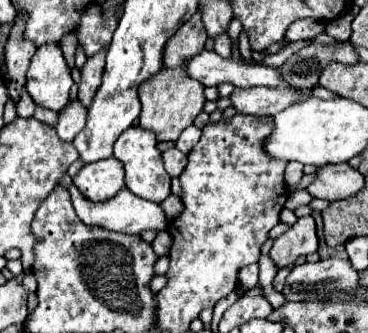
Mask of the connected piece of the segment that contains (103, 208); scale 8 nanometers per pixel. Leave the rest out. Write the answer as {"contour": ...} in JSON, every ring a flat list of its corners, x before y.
{"contour":[[75,186,69,188,69,194,71,194,71,202,73,202,73,208,75,208,75,214,79,216,81,222,89,224,89,226,101,226,101,228,107,228,107,230,115,230,115,232,123,232,123,234,141,234,145,230,163,230,167,228,167,216,163,212,163,208,159,204,153,204,153,202,147,202,143,198,137,198,135,194,131,194,127,188,123,188,119,194,115,194,111,200,105,200,105,202,89,202,85,200,79,190,75,190]]}

